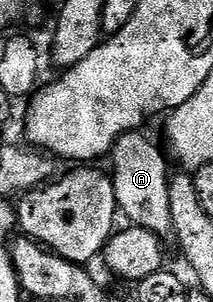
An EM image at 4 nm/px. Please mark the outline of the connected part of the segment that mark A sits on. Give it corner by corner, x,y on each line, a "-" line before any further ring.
156,146
152,151
111,151
110,161
116,206
123,218
125,215
131,226
153,231
161,237
167,236
172,229
168,192
170,170
168,171
168,163
164,160
163,150

